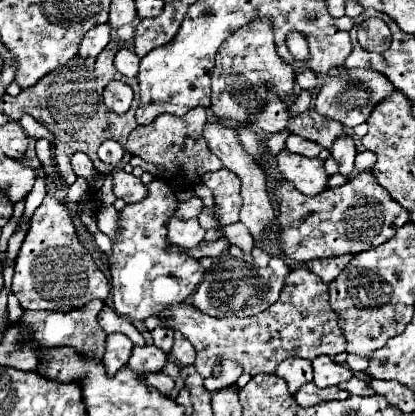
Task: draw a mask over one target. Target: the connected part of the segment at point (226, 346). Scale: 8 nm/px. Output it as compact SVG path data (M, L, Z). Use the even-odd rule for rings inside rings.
M294 268L286 276L278 302L262 314L248 318L212 318L192 304L176 304L158 312L158 318L166 328L182 332L192 342L198 352L194 368L204 378L212 374L214 362L224 358L240 362L244 372L256 376L264 372L270 374L282 360L292 356L314 360L320 354L334 358L336 354L346 352L346 340L342 338L338 318L330 312L328 286L308 268Z

